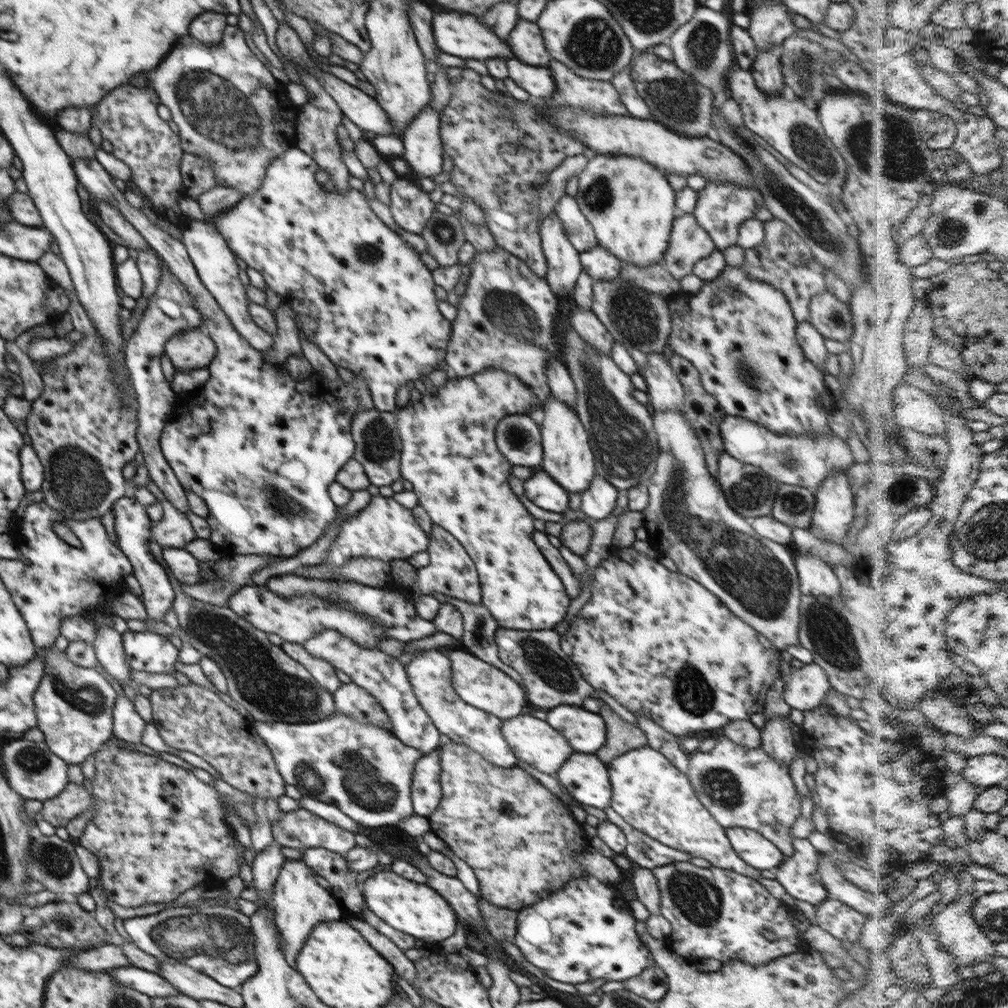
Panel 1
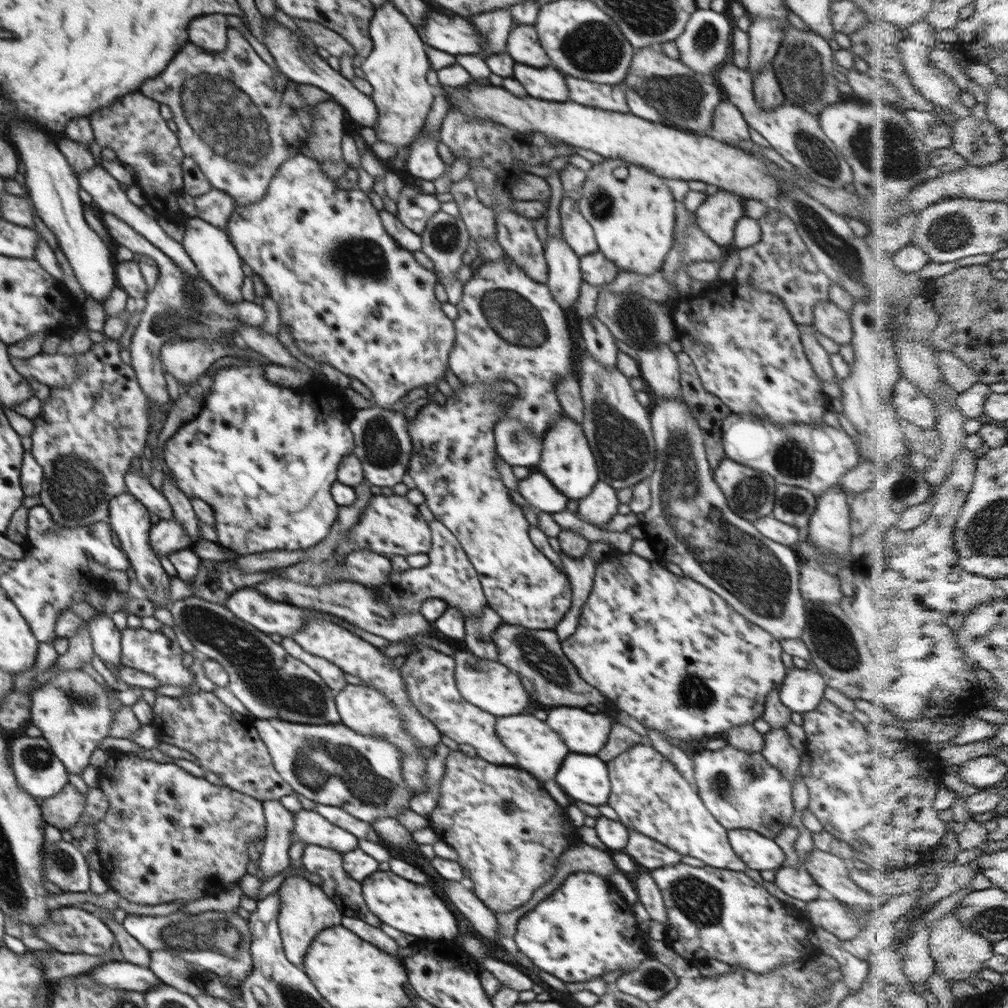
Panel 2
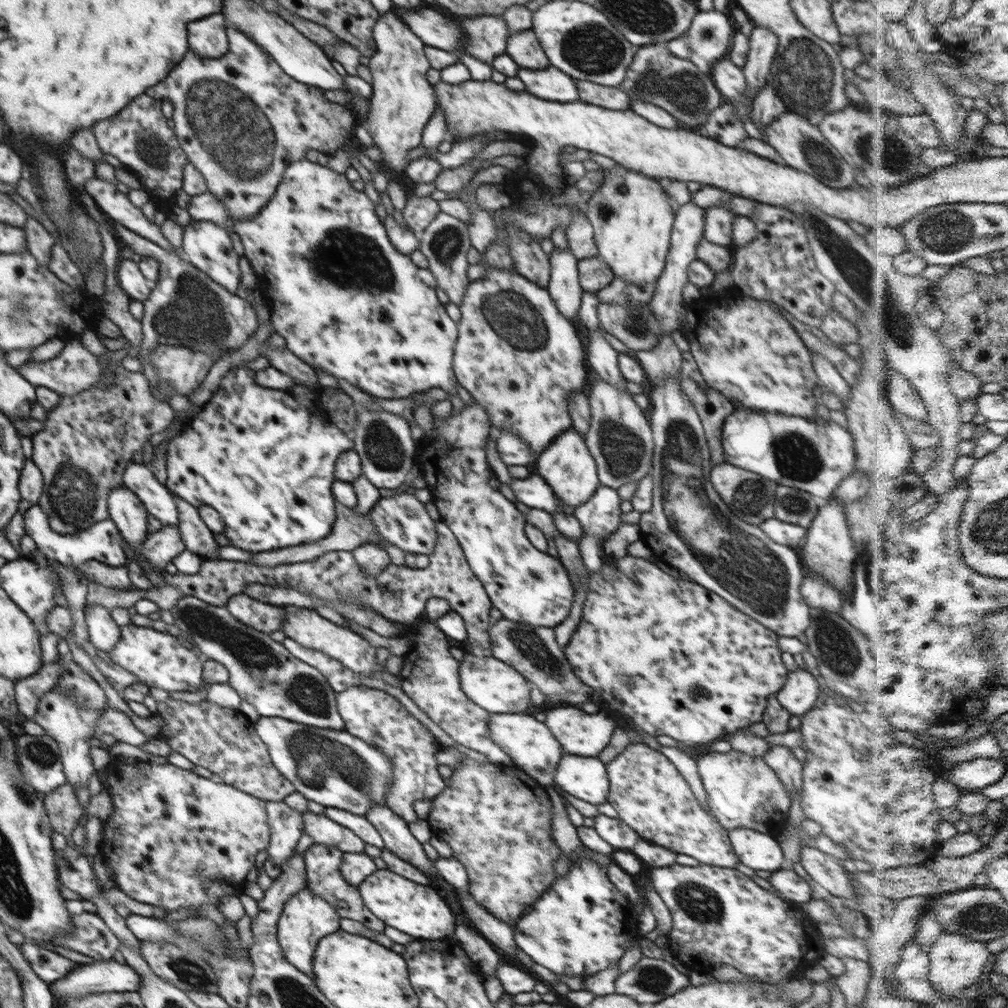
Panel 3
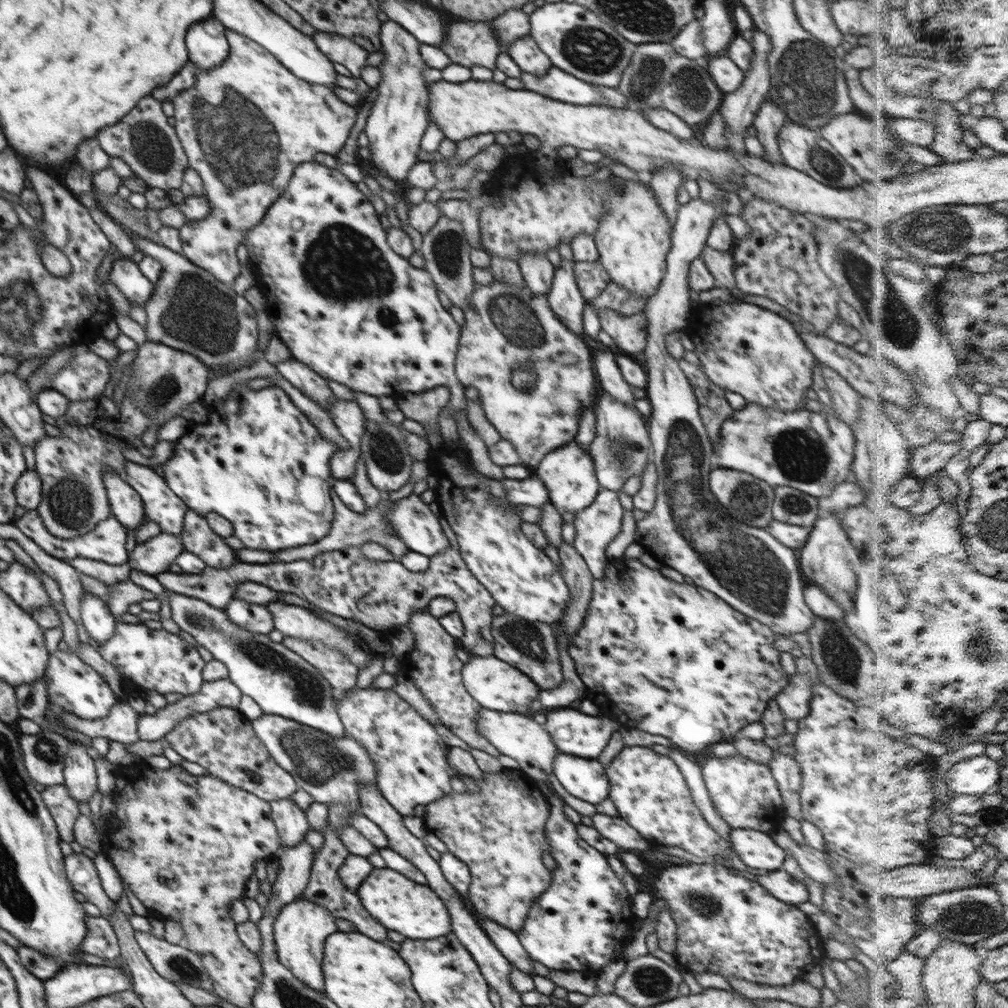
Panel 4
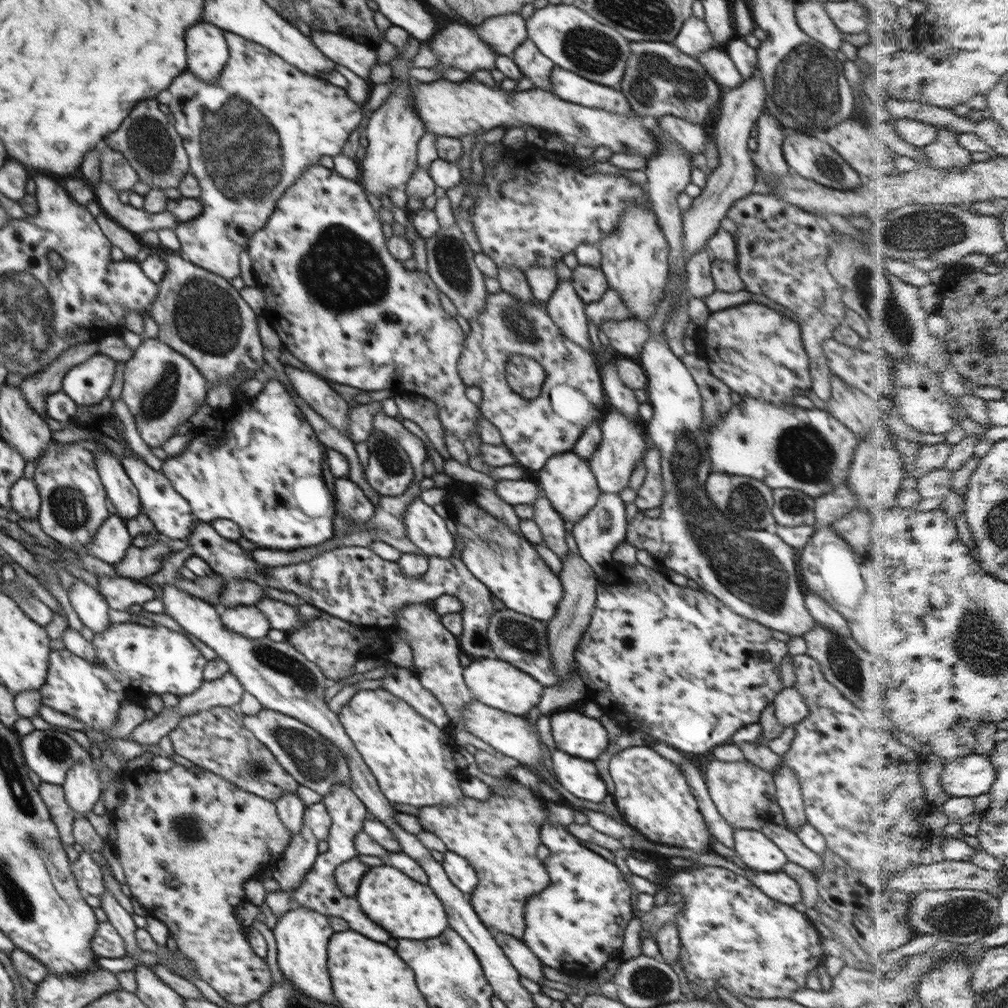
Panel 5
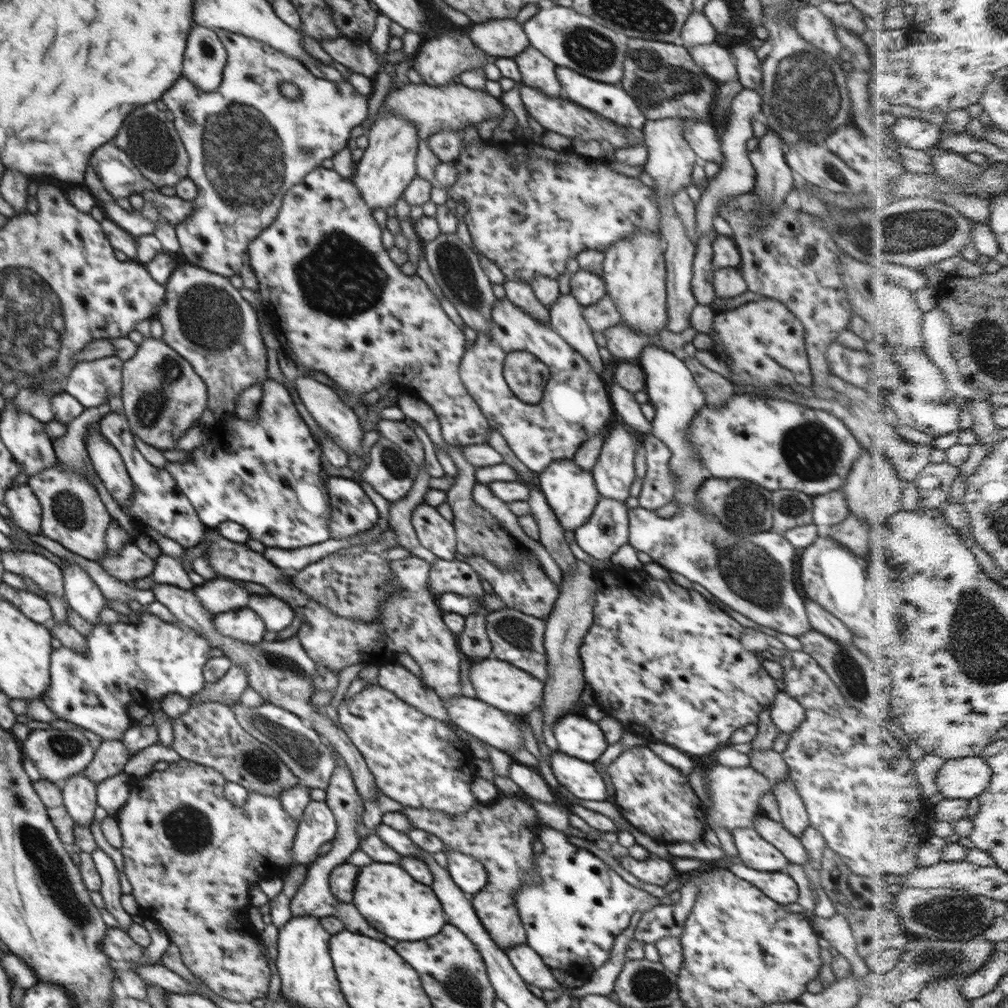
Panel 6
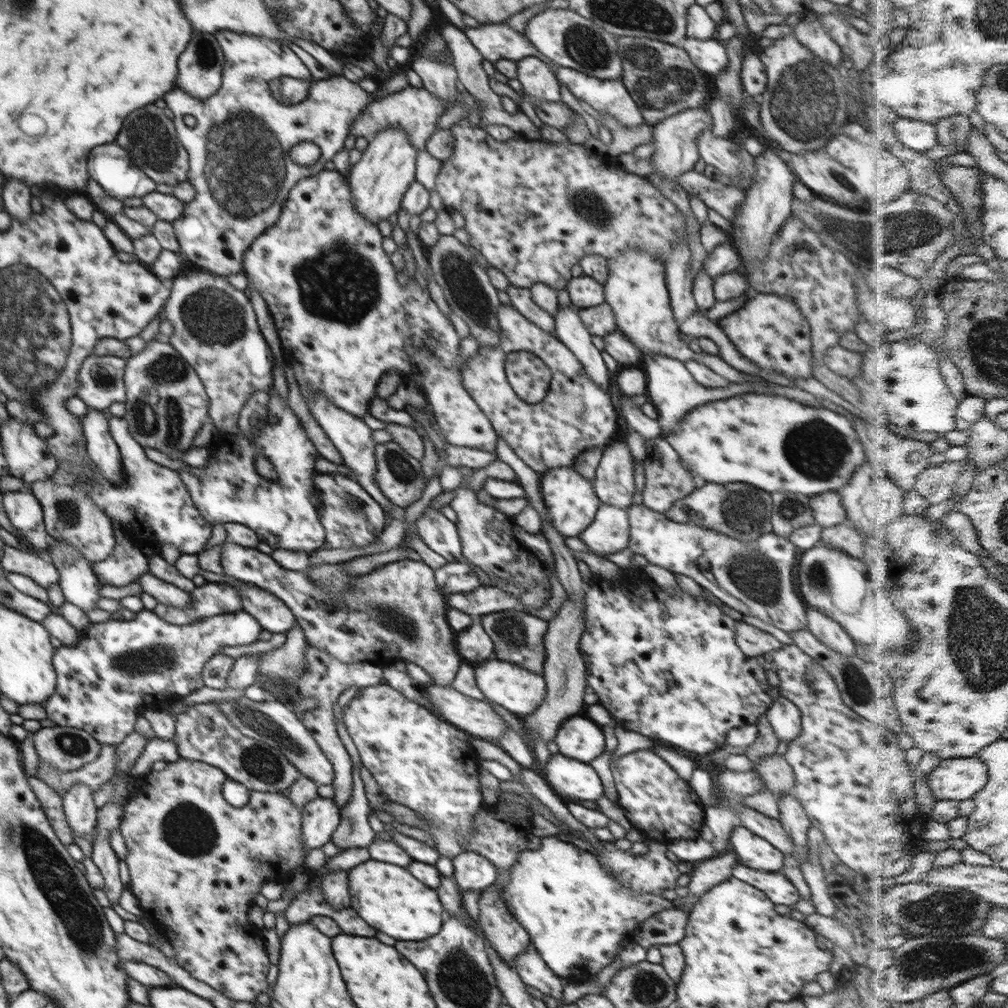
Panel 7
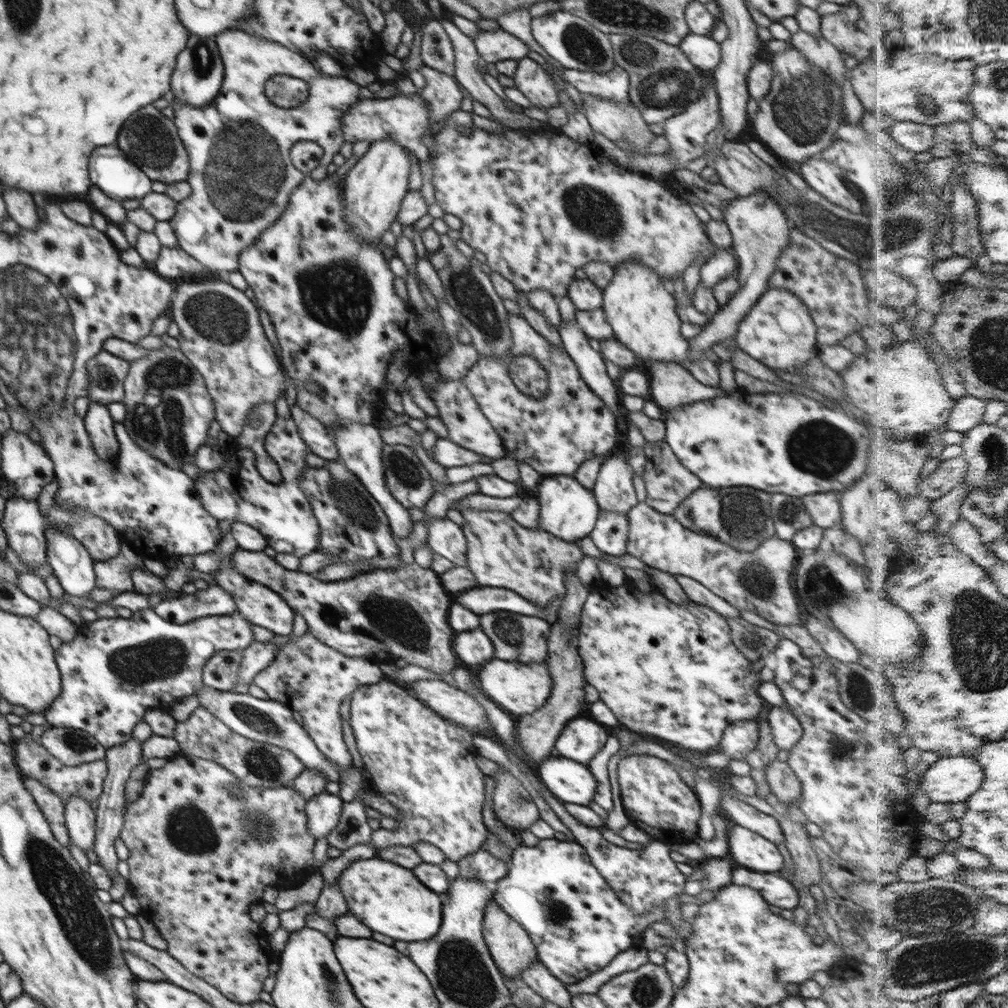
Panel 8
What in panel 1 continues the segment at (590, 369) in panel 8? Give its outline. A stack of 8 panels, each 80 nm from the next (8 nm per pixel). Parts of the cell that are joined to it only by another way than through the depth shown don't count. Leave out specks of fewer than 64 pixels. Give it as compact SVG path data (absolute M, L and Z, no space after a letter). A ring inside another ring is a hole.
M553 211L539 227L541 247L547 260L545 279L557 296L573 293L583 271L579 253L565 235L559 216Z

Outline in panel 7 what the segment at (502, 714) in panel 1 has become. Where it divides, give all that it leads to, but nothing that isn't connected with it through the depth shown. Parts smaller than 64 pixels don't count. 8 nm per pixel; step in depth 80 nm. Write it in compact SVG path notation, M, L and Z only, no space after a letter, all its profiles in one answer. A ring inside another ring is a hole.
M491 658L482 662L481 666L474 668L478 688L487 698L488 702L500 704L518 717L529 715L536 710L544 700L547 693L546 681L543 675L534 674L518 665Z

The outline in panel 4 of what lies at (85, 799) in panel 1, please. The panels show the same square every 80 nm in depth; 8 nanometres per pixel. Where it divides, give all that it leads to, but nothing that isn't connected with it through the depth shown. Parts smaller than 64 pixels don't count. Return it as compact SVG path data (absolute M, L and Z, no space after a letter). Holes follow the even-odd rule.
M64 785L47 786L42 790L41 798L54 819L61 840L74 842L73 826L81 812L68 789Z

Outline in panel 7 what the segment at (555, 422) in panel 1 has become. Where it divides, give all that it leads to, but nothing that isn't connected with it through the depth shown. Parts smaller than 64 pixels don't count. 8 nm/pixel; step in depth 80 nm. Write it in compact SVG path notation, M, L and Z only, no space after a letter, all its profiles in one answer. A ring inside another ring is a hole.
M572 466L551 468L540 481L540 490L544 499L544 510L547 511L548 521L554 524L554 529L562 537L579 537L594 521L600 499L596 496L593 483L580 476Z

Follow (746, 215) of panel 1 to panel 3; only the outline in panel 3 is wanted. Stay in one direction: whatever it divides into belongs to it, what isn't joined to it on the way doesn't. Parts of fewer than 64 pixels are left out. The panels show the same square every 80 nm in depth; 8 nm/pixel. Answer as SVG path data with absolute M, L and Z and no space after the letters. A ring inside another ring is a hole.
M709 206L705 212L703 238L712 244L728 246L733 242L733 220L736 216L726 207Z

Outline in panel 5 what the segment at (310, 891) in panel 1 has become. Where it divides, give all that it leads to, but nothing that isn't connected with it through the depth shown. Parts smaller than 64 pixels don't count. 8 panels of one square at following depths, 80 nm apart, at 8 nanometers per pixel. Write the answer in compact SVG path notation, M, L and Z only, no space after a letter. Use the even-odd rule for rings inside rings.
M291 906L274 927L277 962L283 976L306 997L328 1004L338 1004L332 996L332 979L328 970L328 941L334 934L328 916L303 906Z

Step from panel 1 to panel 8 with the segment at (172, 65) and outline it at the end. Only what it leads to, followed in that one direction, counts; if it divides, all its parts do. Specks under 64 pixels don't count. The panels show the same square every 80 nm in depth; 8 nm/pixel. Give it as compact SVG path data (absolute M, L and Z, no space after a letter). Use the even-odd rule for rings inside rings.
M238 28L224 31L214 38L224 68L223 84L214 102L204 107L192 107L182 105L176 98L172 98L174 102L170 107L174 110L176 131L190 158L187 182L192 188L192 194L176 205L176 212L168 221L177 238L178 247L192 258L197 258L217 276L224 277L239 270L239 258L243 250L278 220L286 210L291 193L304 181L304 174L291 163L292 146L300 140L317 142L324 154L319 165L308 176L316 181L326 179L329 176L326 167L345 142L341 131L342 118L362 97L360 86L350 79L322 76L310 61L281 44L256 39ZM234 124L238 128L234 128ZM226 126L230 128L224 130ZM214 138L216 150L210 154Z

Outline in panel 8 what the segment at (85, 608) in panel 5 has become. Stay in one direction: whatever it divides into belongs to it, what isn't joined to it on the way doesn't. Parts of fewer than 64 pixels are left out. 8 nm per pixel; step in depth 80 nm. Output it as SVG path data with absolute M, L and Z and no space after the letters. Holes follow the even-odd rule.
M49 526L44 530L47 545L47 564L52 567L53 574L60 582L65 594L71 597L90 598L90 593L96 588L95 562L86 552L86 548L72 538L72 534L64 530L54 530Z

